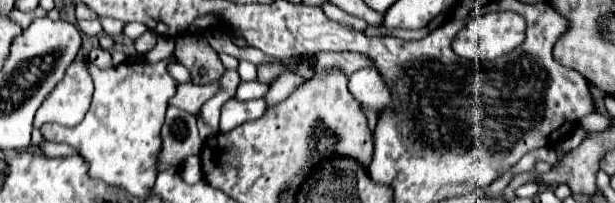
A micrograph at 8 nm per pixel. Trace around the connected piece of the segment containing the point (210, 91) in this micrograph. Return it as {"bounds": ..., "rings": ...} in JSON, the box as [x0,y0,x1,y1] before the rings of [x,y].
{"bounds":[170,84,218,114],"rings":[[[178,84],[176,96],[170,100],[170,106],[178,106],[186,112],[198,114],[200,106],[218,92],[218,84],[196,86],[196,84]]]}

